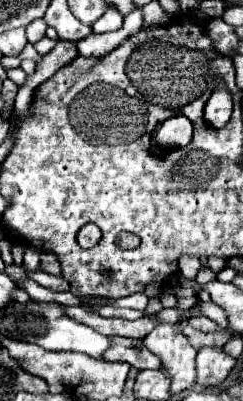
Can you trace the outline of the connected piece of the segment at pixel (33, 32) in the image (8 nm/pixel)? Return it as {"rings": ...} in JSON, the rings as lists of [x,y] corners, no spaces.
{"rings":[[[41,18],[35,20],[35,22],[31,22],[31,24],[27,26],[27,40],[29,40],[31,44],[39,42],[39,40],[45,36],[45,30],[47,30],[47,24],[45,24]]]}

